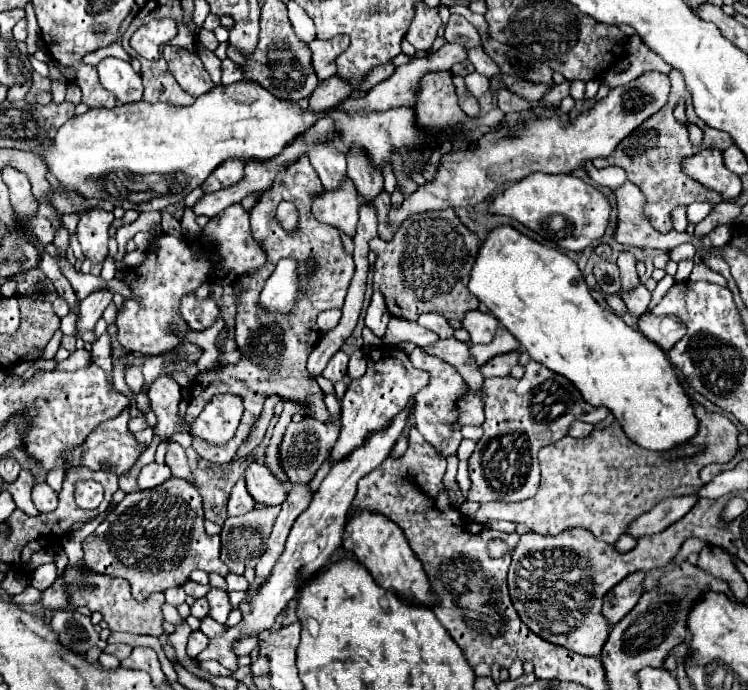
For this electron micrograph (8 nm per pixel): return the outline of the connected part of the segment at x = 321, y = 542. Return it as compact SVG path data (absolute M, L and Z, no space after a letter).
M410 399L406 403L406 407L396 417L392 417L392 421L388 423L386 429L380 429L380 431L370 433L360 447L356 447L350 455L346 455L344 459L340 459L340 461L336 461L332 465L328 477L322 481L320 489L314 493L312 503L296 519L294 527L292 527L292 531L288 535L286 549L282 551L280 559L276 561L270 577L262 585L258 585L254 591L252 589L246 589L246 597L240 603L240 611L242 611L244 619L238 625L230 627L222 637L210 639L208 647L198 655L198 661L214 659L220 665L224 665L226 669L238 669L236 655L234 655L234 643L240 637L256 635L256 633L262 633L264 629L270 629L276 623L276 617L296 597L298 579L300 577L306 579L306 577L314 575L316 571L320 571L326 565L326 561L330 559L330 555L340 547L340 543L342 543L342 531L344 531L344 523L346 523L346 513L348 513L348 509L350 509L350 505L354 501L358 481L364 475L368 475L368 471L372 471L374 467L378 467L390 455L390 451L394 449L398 437L402 435L402 431L406 427L406 423L410 421L412 409L414 409L414 399Z

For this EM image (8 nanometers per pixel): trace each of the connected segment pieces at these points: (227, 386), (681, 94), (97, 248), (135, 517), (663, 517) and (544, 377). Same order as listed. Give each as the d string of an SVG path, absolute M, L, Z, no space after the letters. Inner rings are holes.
M308 157L298 159L298 163L290 165L284 173L276 177L272 183L272 189L260 193L256 205L250 209L250 223L254 239L262 243L262 247L268 251L268 263L260 271L250 271L248 275L240 275L242 283L242 295L238 299L238 315L236 315L236 343L242 351L242 359L236 365L218 367L208 373L200 373L192 381L192 403L188 405L188 415L194 417L202 411L202 407L210 401L212 391L214 393L232 393L240 395L244 403L244 415L238 425L236 435L220 447L206 447L200 439L194 439L192 447L198 455L212 463L228 463L236 457L238 449L246 443L254 423L258 421L262 413L262 405L268 395L280 395L284 399L292 399L298 403L304 403L308 407L308 413L318 421L328 421L328 409L322 401L322 391L316 381L310 379L306 371L306 359L312 353L312 347L320 341L320 331L316 327L316 317L320 311L326 309L342 309L350 279L354 275L354 261L352 255L348 255L342 247L340 235L334 227L326 223L316 223L312 211L310 211L310 193L322 191L322 183L310 165ZM280 201L290 201L298 209L298 227L290 233L286 231L280 221L276 219L276 207ZM284 257L298 259L306 263L308 259L324 259L324 267L320 267L318 279L312 279L312 283L304 283L304 295L296 301L296 307L292 309L292 315L264 315L260 307L256 307L256 299L262 291L262 285L274 271L276 263Z
M672 69L670 71L670 97L668 103L662 107L662 111L654 113L652 117L648 117L640 127L636 127L636 131L632 131L622 143L620 147L606 159L594 159L594 167L596 169L604 169L608 165L618 165L628 173L628 179L638 185L648 201L648 219L652 221L652 225L660 231L670 231L672 229L672 221L670 221L670 211L676 205L690 205L692 201L708 201L712 205L720 203L720 195L716 195L714 191L708 191L702 183L696 183L692 177L688 177L682 169L682 161L684 157L692 157L700 151L700 147L688 145L688 133L686 133L686 125L682 125L680 121L676 121L674 117L674 109L678 105L680 99L686 99L686 113L688 113L688 123L696 123L702 127L704 131L704 147L720 147L722 151L732 145L732 137L728 133L716 131L716 129L706 129L706 123L702 119L698 119L698 115L692 109L692 99L684 87L684 79L680 75L680 71Z
M90 207L80 213L80 223L76 229L76 237L80 241L82 253L92 263L102 263L108 253L108 231L112 227L114 213L104 211L100 207Z
M178 477L148 491L128 493L82 543L86 567L126 579L138 601L184 583L184 573L188 577L190 567L194 567L184 563L184 547L190 551L194 547L220 547L220 537L204 531L202 499L194 497L192 483Z
M684 495L684 497L664 499L660 505L652 507L652 511L640 515L640 519L636 519L632 523L632 527L628 527L628 533L634 535L634 537L660 533L666 527L670 527L672 523L676 523L678 519L682 519L696 505L698 499L700 499L698 495Z
M530 361L524 367L524 377L490 377L484 381L484 435L478 441L472 457L468 459L468 471L472 487L468 491L470 501L522 501L536 493L540 481L538 451L544 445L556 443L568 433L572 421L588 421L592 425L606 419L606 407L594 407L586 403L576 387L548 367Z

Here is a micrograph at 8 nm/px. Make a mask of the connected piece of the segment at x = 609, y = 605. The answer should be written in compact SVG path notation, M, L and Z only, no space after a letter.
M636 571L604 595L602 615L608 621L608 625L616 625L618 621L622 621L628 615L628 611L634 609L634 605L638 603L640 595L642 595L640 583L642 583L644 575L646 575L644 571Z

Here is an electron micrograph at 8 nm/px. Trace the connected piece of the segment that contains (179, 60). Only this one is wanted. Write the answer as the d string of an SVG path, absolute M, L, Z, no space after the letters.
M186 49L170 51L170 57L164 55L164 59L168 61L168 69L178 81L178 85L192 97L200 97L202 93L208 93L214 87L208 71L204 69L196 53L186 51Z

